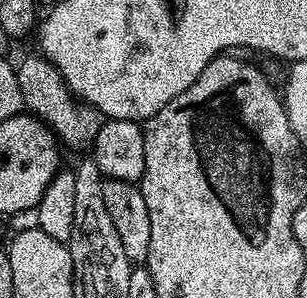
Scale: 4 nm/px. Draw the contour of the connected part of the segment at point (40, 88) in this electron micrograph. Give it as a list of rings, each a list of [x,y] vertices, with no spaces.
[[[42,57],[27,59],[23,64],[18,64],[17,74],[23,94],[23,106],[30,114],[42,119],[64,144],[67,142],[71,147],[79,147],[82,143],[92,142],[93,136],[99,132],[101,126],[99,112],[94,109],[88,110],[82,102],[76,100],[63,82],[63,76],[52,63],[48,63]]]

